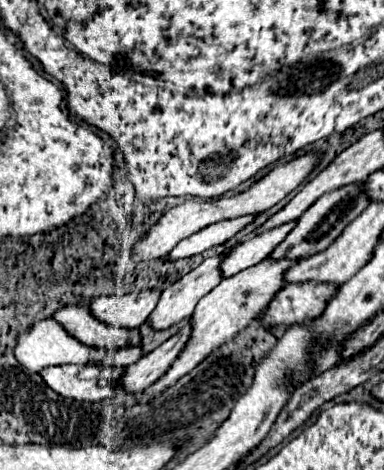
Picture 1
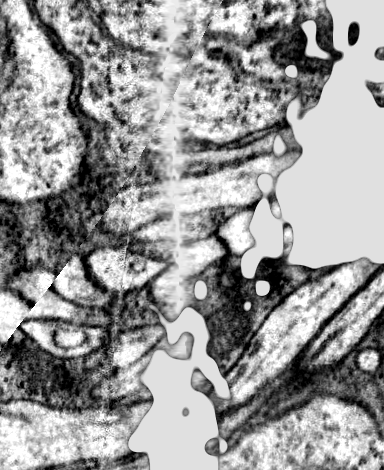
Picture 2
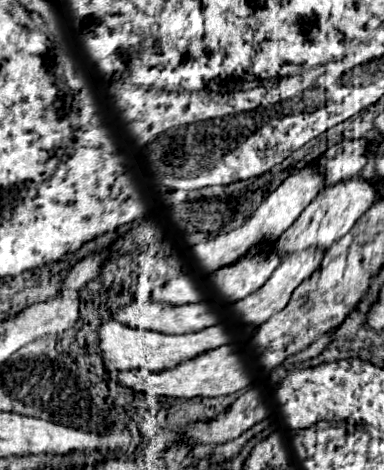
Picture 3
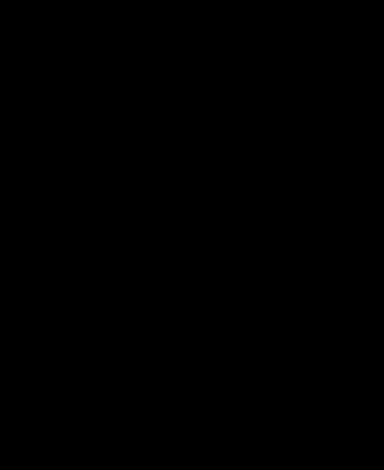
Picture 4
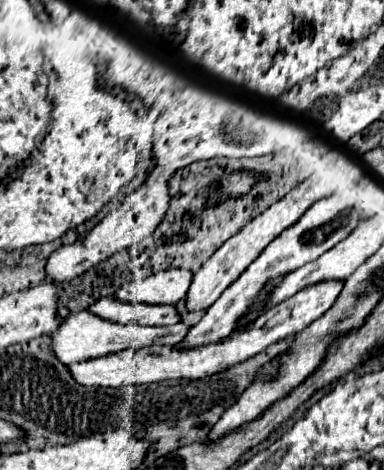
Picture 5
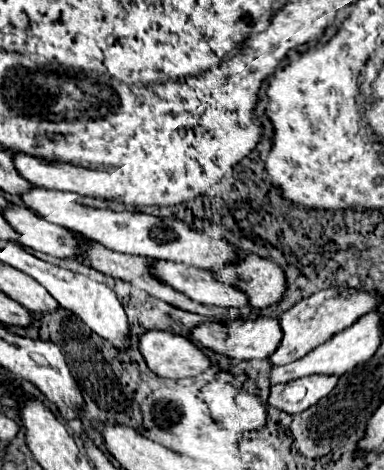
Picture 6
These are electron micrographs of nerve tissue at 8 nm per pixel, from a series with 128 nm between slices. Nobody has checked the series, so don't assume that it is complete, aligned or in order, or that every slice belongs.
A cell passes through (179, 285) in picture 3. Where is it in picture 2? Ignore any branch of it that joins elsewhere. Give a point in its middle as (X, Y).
(120, 272)

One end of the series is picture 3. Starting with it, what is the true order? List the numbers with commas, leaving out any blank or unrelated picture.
3, 5, 1, 2, 6

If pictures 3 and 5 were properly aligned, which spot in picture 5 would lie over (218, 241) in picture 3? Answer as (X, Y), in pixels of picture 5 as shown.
(273, 211)

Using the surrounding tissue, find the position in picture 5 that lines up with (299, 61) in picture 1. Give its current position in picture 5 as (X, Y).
(273, 85)

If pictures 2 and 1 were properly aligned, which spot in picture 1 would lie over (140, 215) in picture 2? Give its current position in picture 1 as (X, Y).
(132, 256)

